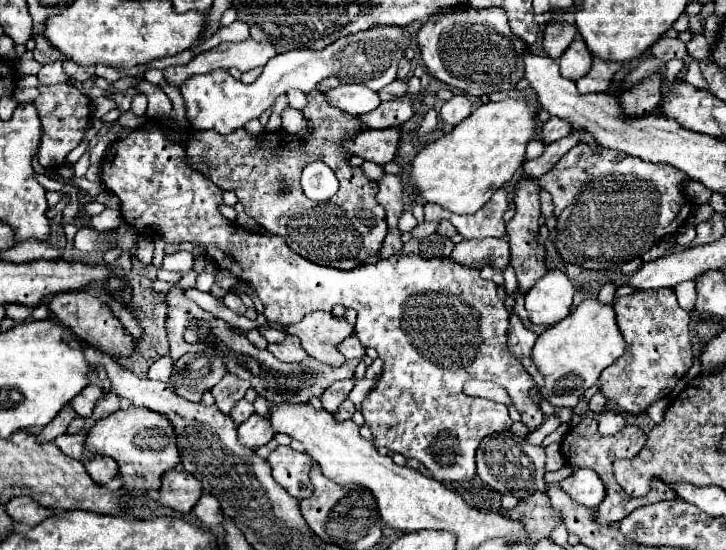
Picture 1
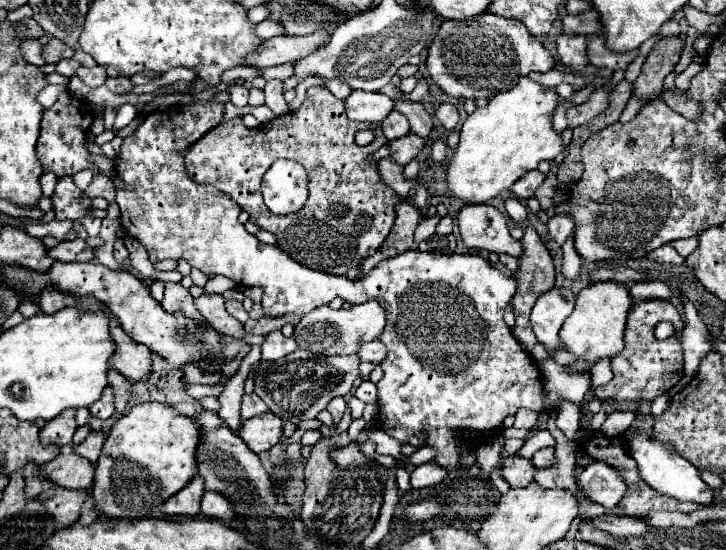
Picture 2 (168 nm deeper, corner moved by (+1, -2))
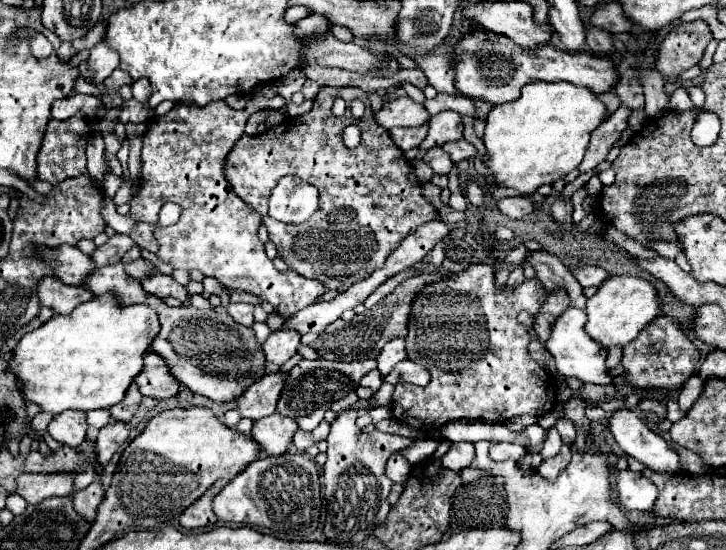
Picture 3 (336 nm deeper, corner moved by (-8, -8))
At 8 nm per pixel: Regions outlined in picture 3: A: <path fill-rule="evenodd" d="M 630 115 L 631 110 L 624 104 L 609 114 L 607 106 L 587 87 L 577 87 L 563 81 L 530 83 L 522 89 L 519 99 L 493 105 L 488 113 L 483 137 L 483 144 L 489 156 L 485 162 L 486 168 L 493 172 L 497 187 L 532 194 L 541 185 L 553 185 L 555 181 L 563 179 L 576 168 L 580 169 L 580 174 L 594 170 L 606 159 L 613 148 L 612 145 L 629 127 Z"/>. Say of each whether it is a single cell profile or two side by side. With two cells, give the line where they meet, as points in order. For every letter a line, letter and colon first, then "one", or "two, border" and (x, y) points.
A: two, border (609, 114), (590, 134), (587, 148), (578, 167)

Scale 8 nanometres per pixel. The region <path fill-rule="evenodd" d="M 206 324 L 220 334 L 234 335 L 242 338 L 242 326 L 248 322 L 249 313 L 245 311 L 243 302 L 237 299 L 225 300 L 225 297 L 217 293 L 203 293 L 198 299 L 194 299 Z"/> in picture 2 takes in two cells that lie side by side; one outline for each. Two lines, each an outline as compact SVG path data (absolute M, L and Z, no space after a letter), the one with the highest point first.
M205 292L198 299L194 299L194 303L205 318L206 324L212 326L215 331L238 338L244 337L243 325L227 312L223 295Z
M229 299L226 301L226 310L233 318L240 321L242 325L248 322L250 318L249 313L244 309L243 302L237 299Z

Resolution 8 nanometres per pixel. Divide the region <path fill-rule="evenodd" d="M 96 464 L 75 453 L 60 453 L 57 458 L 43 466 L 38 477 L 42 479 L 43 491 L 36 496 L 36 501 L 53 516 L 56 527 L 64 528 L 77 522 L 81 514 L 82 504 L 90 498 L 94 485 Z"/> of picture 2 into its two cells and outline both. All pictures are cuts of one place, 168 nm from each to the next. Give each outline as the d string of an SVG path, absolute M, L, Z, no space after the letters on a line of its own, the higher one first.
M60 453L43 466L38 477L63 487L91 493L94 485L96 464L75 453Z
M42 479L43 491L36 496L36 501L53 516L56 527L64 528L77 522L82 504L90 498L90 493L80 490L65 489L49 480Z

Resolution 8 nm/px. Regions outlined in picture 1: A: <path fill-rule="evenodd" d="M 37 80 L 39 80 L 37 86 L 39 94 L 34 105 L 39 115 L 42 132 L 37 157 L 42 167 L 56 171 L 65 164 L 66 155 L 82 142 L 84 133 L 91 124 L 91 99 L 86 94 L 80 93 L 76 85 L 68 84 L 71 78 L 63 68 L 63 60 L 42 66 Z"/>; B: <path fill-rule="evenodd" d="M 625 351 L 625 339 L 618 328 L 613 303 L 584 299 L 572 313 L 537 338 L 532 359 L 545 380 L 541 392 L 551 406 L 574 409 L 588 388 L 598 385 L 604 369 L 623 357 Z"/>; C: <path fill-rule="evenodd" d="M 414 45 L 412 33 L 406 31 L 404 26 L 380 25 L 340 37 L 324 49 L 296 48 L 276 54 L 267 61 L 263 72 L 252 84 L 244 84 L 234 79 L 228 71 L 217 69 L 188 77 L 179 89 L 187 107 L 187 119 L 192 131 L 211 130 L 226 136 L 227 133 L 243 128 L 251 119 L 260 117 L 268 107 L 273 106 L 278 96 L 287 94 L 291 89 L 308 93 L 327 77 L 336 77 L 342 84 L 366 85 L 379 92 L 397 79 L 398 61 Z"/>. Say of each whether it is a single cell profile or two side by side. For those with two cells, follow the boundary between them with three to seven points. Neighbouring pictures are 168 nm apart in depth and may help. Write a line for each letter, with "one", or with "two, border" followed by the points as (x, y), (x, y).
A: two, border (67, 83), (53, 83), (39, 84)
B: one
C: one

